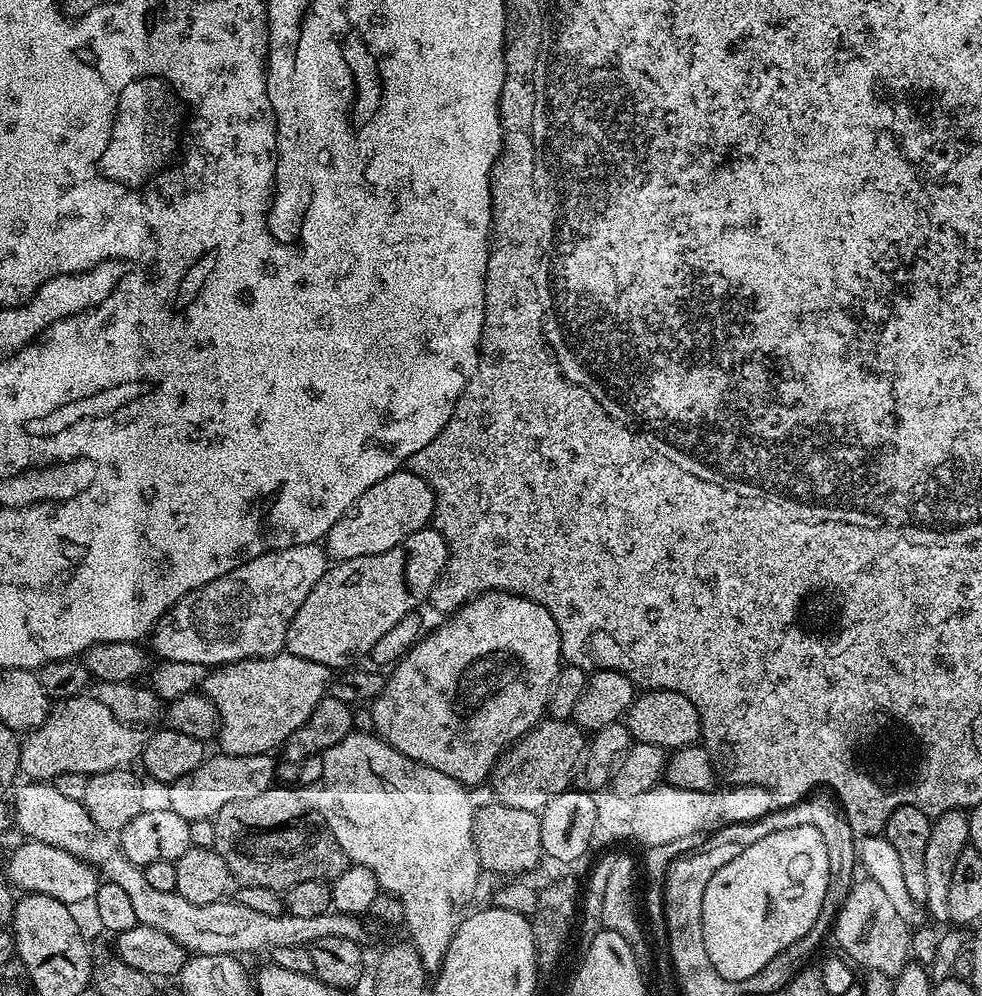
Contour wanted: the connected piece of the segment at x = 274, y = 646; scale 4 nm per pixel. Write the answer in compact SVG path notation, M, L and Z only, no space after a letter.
M319 543L299 544L259 555L258 558L216 578L214 582L207 583L203 588L184 595L173 606L172 611L154 627L150 636L153 648L151 651L154 654L156 652L160 660L193 662L194 665L207 668L223 667L234 661L279 655L287 645L290 622L307 595L328 572L329 567L327 549Z

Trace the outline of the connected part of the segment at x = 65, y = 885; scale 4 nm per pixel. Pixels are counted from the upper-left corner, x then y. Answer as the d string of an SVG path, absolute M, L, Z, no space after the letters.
M34 839L24 843L28 844L18 845L16 853L8 860L6 880L13 889L21 888L19 891L24 894L46 894L69 906L77 906L76 904L82 903L83 900L91 901L95 897L102 880L92 865L58 846L50 846Z

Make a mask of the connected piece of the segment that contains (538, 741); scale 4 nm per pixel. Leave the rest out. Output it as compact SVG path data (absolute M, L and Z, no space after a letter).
M541 720L507 749L493 768L490 783L495 790L497 803L516 810L539 813L552 798L571 787L585 750L585 733L573 721Z

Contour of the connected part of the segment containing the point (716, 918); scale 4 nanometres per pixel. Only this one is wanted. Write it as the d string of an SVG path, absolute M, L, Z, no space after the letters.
M794 826L791 830L777 830L774 834L766 834L766 838L758 838L758 842L744 845L742 854L738 854L738 858L726 862L726 866L717 870L714 878L710 878L710 882L706 885L706 894L702 894L702 938L704 939L702 946L706 950L714 970L718 970L718 974L727 980L754 978L754 974L758 974L762 970L762 966L766 966L778 953L786 950L786 946L802 939L806 930L810 930L810 926L814 926L814 922L822 910L822 902L826 898L829 882L830 854L826 854L826 842L822 842L822 834L818 834L818 830L814 830L814 826Z

